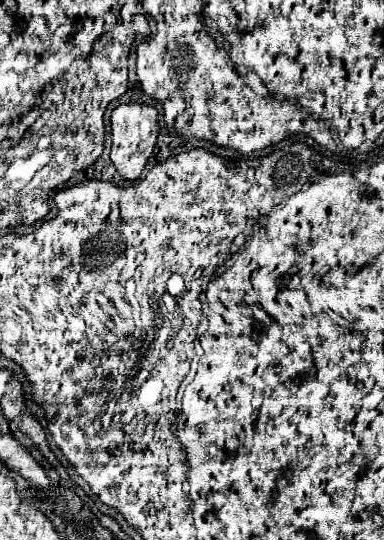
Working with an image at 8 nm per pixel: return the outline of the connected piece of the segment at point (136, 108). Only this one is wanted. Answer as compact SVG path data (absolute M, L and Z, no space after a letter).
M123 103L119 107L113 109L111 113L111 161L117 167L117 173L123 179L137 179L141 175L141 171L147 165L147 159L153 153L157 135L159 135L159 113L153 105L145 105L145 103Z

